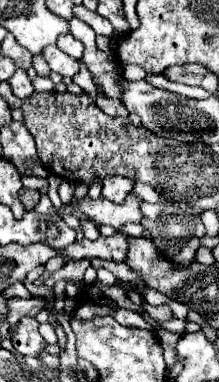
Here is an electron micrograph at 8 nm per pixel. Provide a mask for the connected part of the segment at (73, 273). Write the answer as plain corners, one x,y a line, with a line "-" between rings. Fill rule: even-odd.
88,259
65,263
61,269
54,271
44,284
53,288
53,285
59,280
65,280
67,282
81,281
83,280
85,271
90,265
91,262

